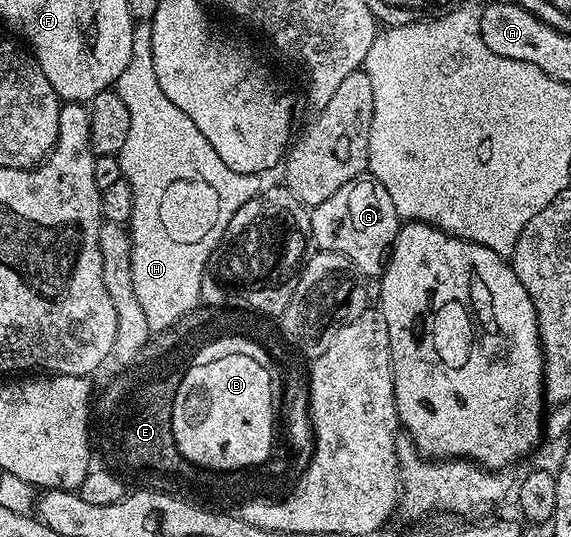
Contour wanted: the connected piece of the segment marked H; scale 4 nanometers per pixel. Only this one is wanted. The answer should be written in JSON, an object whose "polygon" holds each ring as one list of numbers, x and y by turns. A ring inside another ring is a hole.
{"polygon":[[136,25,133,56,129,56,129,64,125,64,125,72,121,72,113,88,121,100,125,100,125,108,129,108,129,137,117,157,123,181,133,188,133,216,129,223,133,290,137,292,137,300,145,311,145,320,149,320,149,328,155,332,167,326,172,319,185,316,200,303,199,273,204,258,219,246,237,208,259,193,261,178,257,174,233,172,233,168,229,168,229,164,213,152,213,144,197,132,197,124,193,124,193,120,189,120,189,116,185,116,185,112,181,112,181,108,177,108,177,104,161,92,157,72,153,72,150,25]]}

